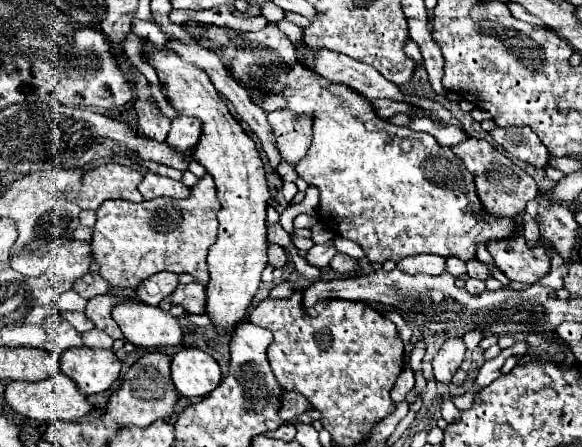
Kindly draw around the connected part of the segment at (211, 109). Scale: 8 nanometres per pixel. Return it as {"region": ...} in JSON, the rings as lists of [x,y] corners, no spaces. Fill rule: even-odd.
{"region":[[[148,40],[144,42],[144,56],[148,64],[154,66],[164,94],[170,98],[170,104],[182,116],[196,116],[202,120],[202,138],[194,148],[194,160],[200,162],[208,170],[208,174],[212,174],[218,198],[222,202],[222,210],[218,212],[218,238],[208,252],[210,282],[206,286],[206,312],[212,318],[212,322],[220,328],[220,332],[226,332],[232,330],[234,324],[244,318],[250,300],[258,290],[260,274],[268,262],[266,206],[270,192],[266,186],[262,158],[254,140],[230,114],[224,98],[220,98],[220,94],[216,92],[214,84],[202,68],[184,62],[174,54],[172,48],[156,48]]]}

